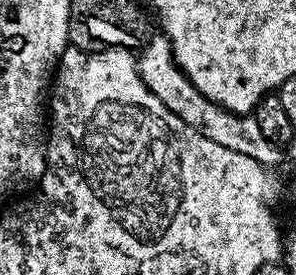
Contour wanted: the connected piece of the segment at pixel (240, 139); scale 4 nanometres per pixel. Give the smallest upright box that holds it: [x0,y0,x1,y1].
[137,33,280,165]

